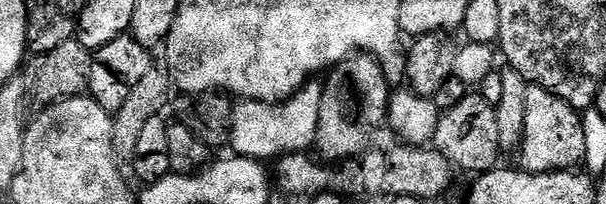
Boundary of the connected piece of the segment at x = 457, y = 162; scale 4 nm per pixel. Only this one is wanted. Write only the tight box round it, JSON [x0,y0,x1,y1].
[432,92,503,176]

